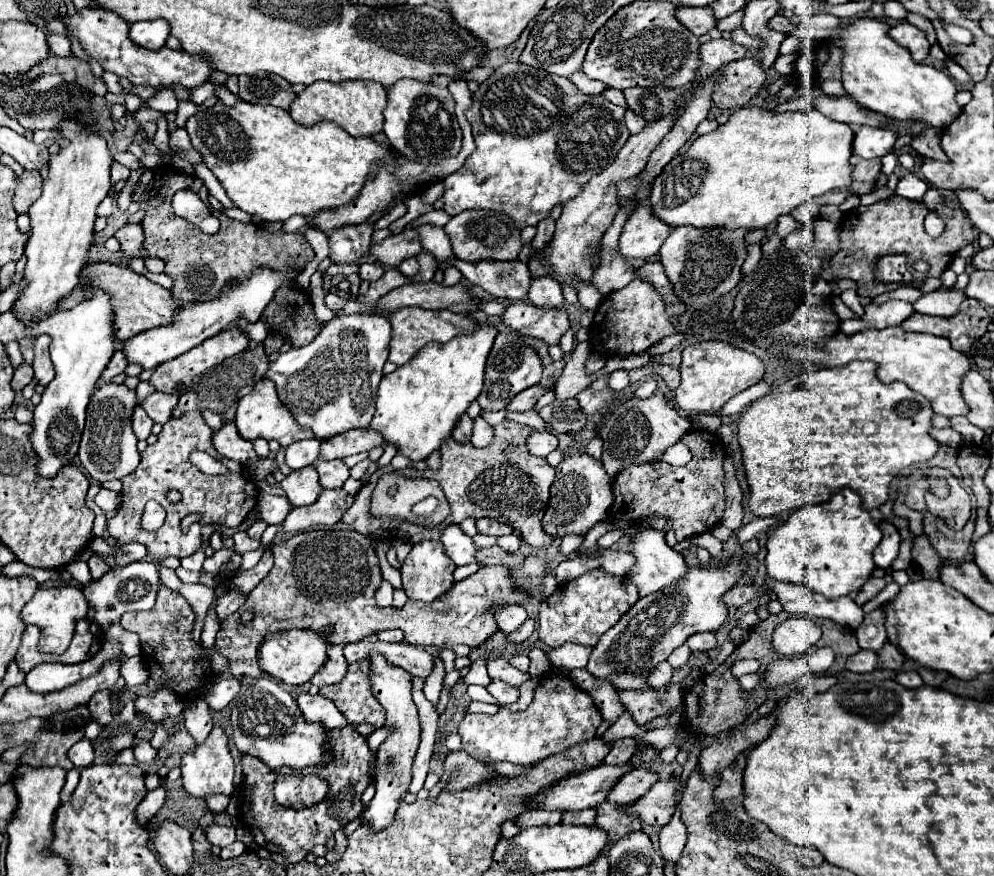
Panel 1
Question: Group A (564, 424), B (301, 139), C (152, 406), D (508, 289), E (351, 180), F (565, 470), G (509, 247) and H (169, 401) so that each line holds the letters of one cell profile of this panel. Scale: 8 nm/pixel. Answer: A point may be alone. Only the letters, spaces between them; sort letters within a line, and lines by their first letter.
A
B E
C H
D
F
G

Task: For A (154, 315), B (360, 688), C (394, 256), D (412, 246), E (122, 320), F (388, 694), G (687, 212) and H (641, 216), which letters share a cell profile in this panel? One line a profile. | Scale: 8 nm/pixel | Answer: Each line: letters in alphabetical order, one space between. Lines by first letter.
A E
B
C D
F
G
H

